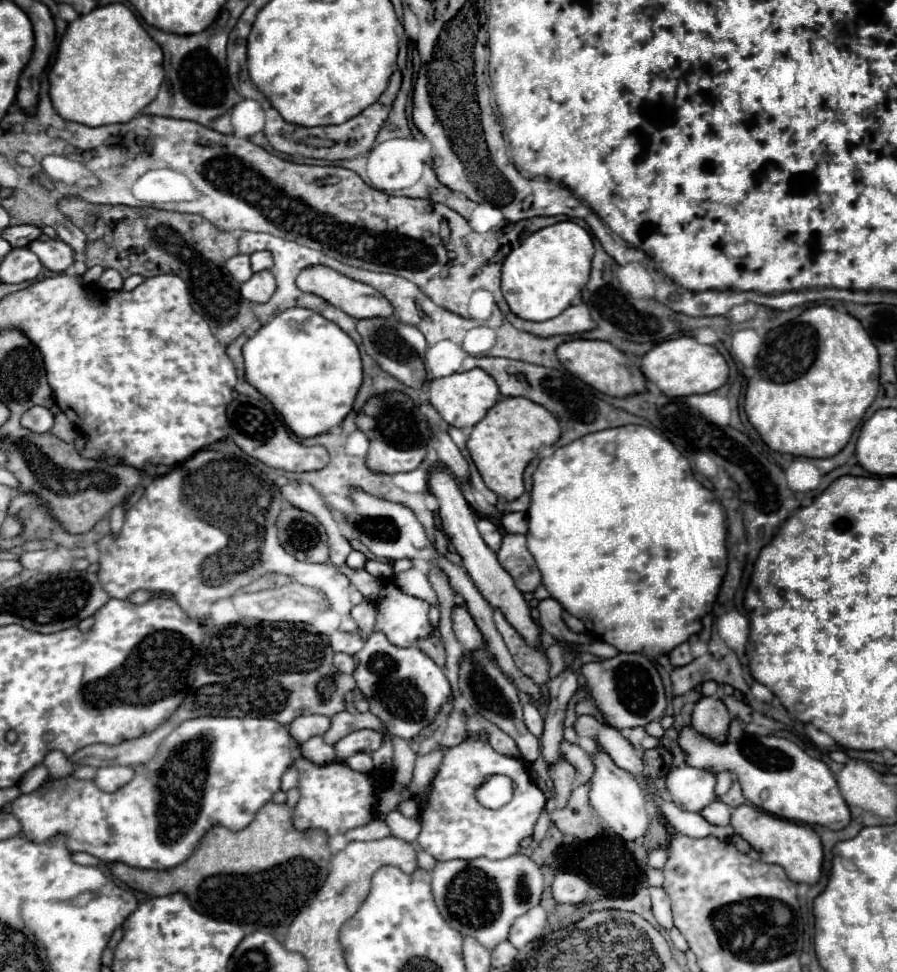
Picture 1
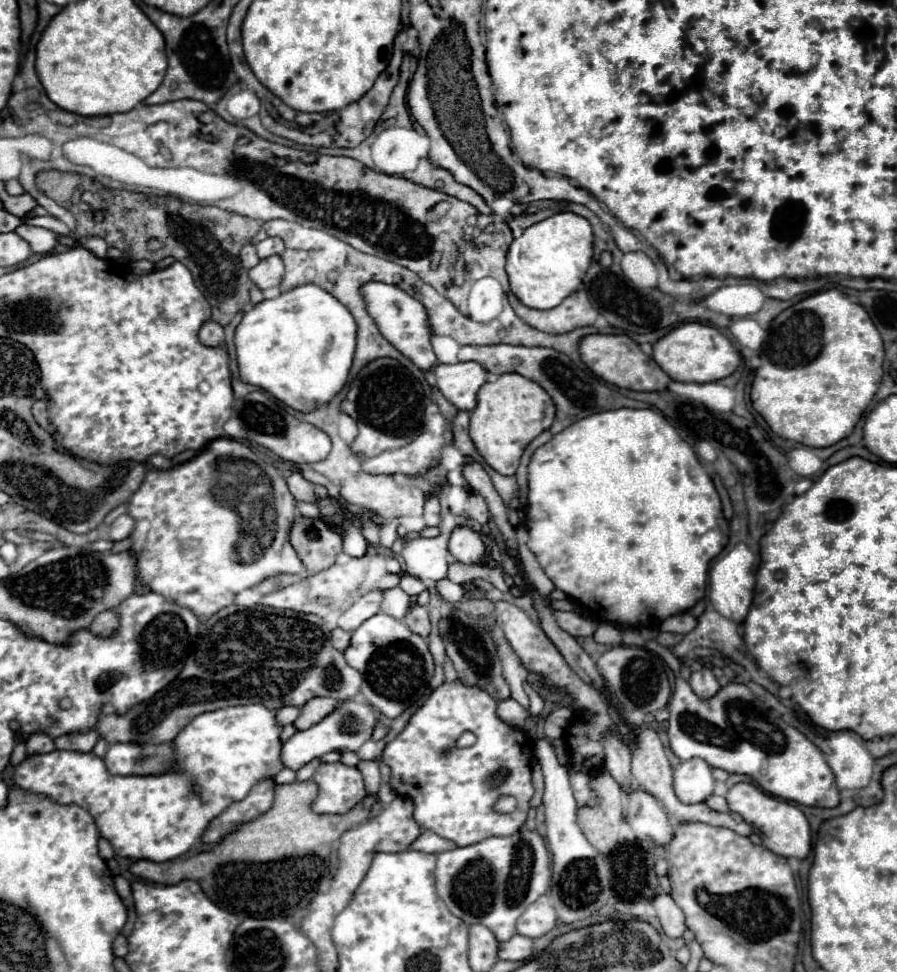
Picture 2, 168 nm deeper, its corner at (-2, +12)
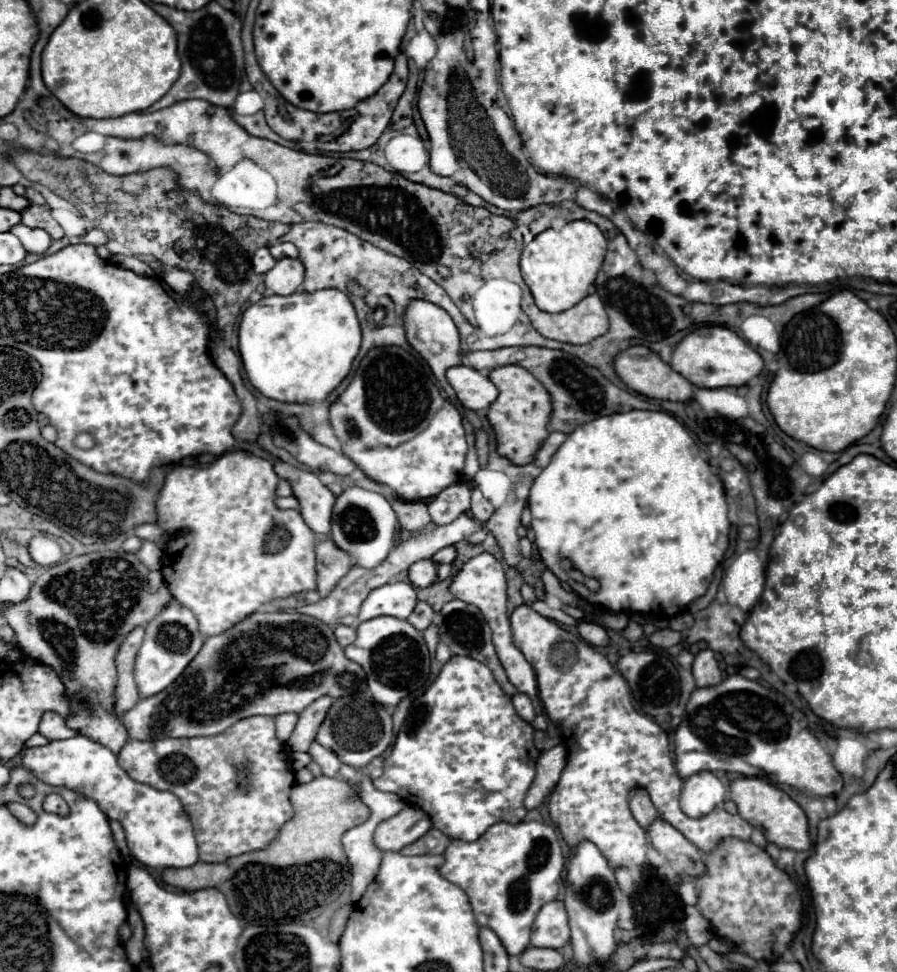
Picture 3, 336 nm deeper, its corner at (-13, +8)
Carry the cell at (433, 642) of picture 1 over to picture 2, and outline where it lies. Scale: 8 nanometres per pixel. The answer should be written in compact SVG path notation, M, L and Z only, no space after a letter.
M411 605L411 607L407 609L407 613L405 613L405 625L407 625L413 633L417 633L417 635L421 635L421 637L427 637L427 635L429 635L429 629L431 629L427 609L421 607L421 605Z

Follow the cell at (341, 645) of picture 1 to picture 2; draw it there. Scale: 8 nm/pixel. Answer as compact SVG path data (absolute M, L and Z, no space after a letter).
M375 589L375 591L371 591L371 593L367 593L367 595L363 595L361 599L357 599L341 617L339 617L339 627L341 629L345 629L345 631L355 631L365 619L369 619L369 617L373 617L373 615L377 615L381 609L379 609L379 605L381 605L381 601L383 601L383 595L385 595L385 591L383 589Z

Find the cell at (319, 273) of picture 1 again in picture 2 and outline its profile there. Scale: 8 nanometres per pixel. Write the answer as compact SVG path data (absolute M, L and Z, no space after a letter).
M367 283L361 287L361 295L365 297L367 311L375 319L381 335L399 349L405 357L409 357L419 369L429 371L437 363L437 357L431 349L431 325L427 309L413 299L409 293L399 289L397 285L385 285L385 283Z

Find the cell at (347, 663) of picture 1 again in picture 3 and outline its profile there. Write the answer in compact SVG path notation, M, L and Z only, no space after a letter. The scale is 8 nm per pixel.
M338 625L338 627L336 627L336 631L334 631L334 635L336 635L338 643L340 643L342 647L346 647L346 645L354 643L356 629L354 629L354 627L348 627L348 625Z

